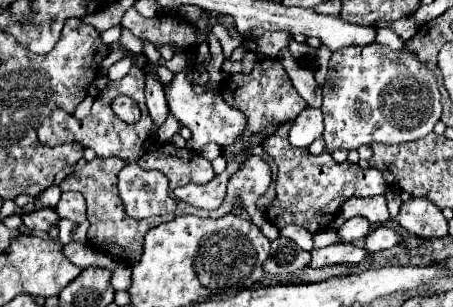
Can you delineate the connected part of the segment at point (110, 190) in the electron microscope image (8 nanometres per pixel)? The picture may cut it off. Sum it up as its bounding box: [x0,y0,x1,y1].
[60,157,168,263]

